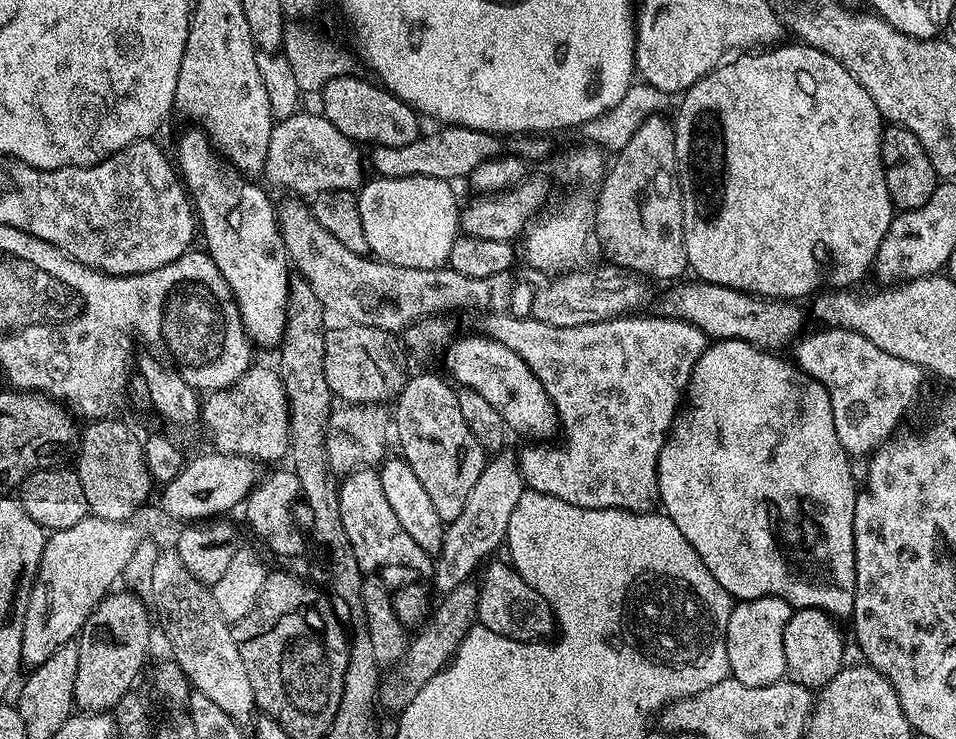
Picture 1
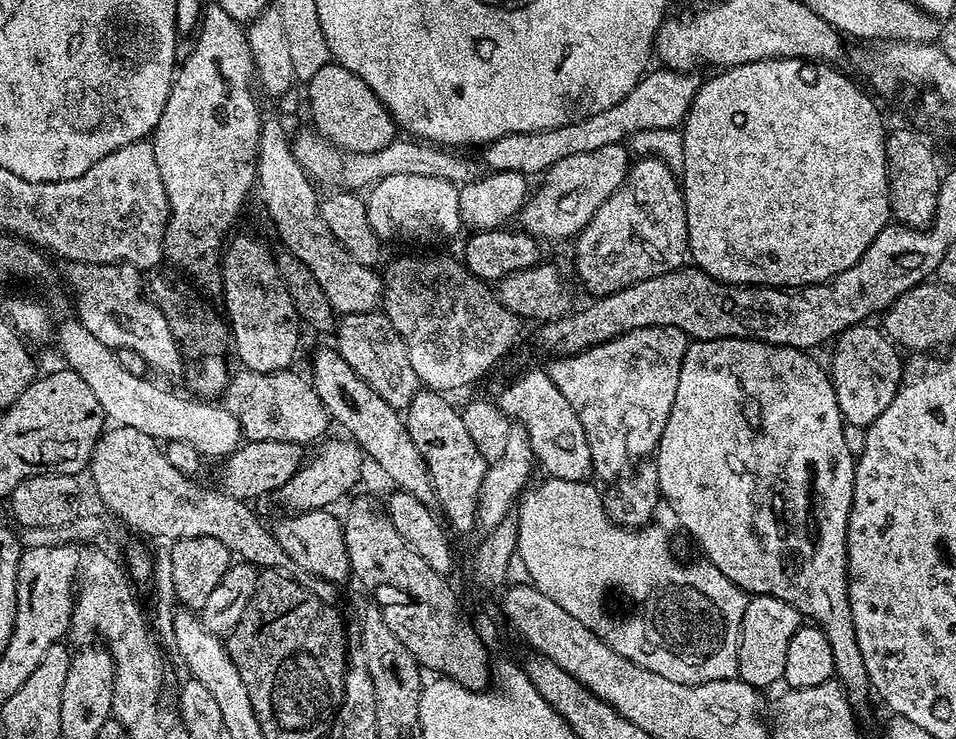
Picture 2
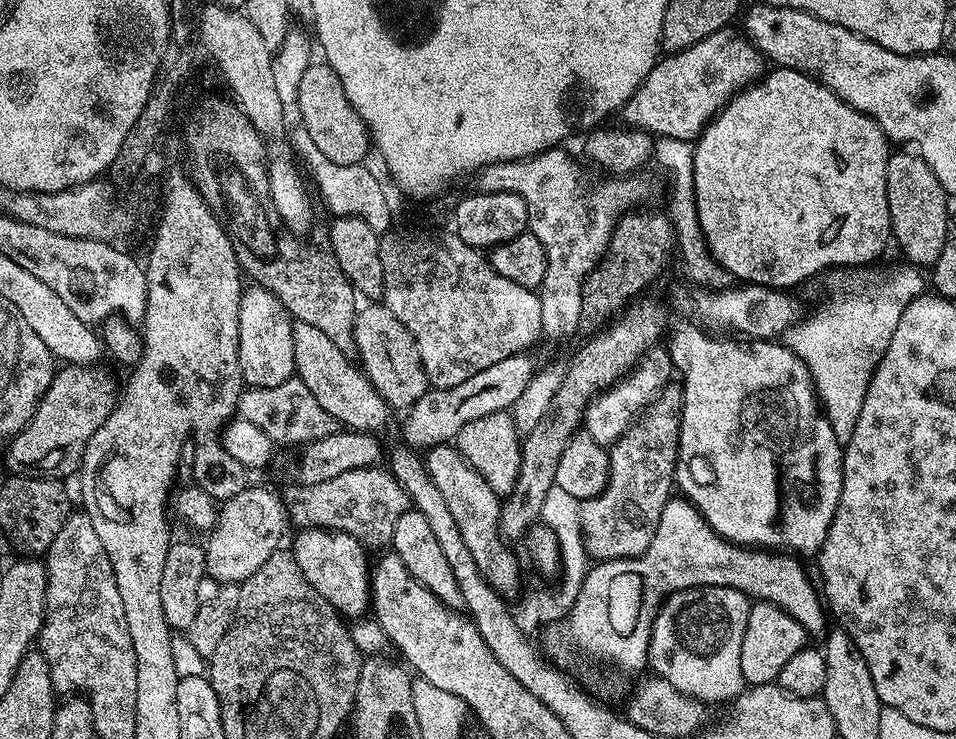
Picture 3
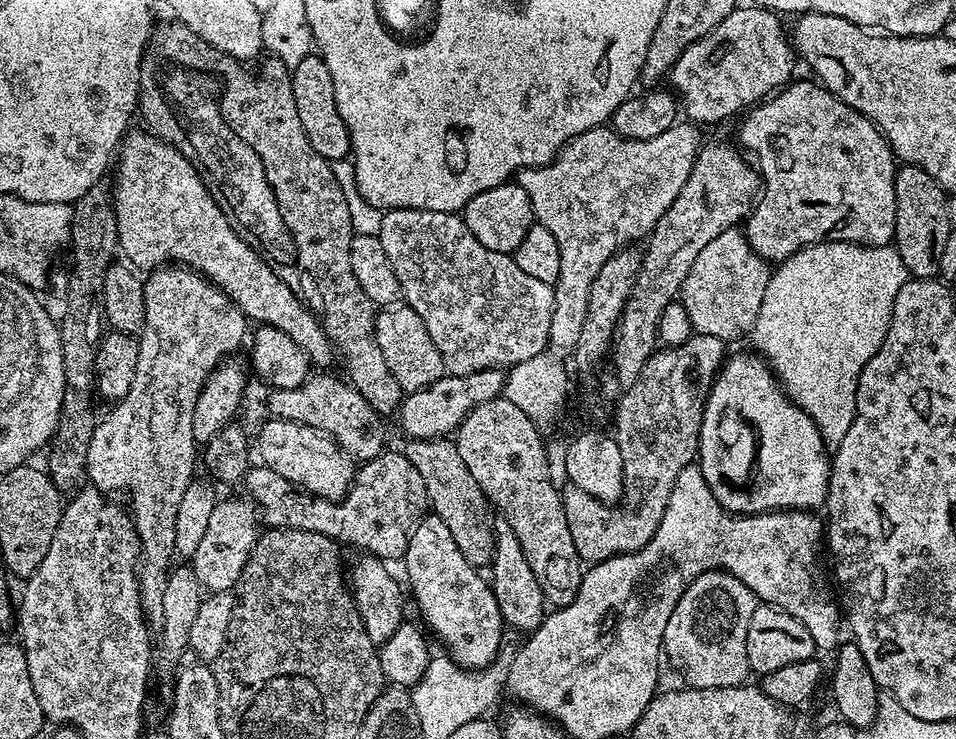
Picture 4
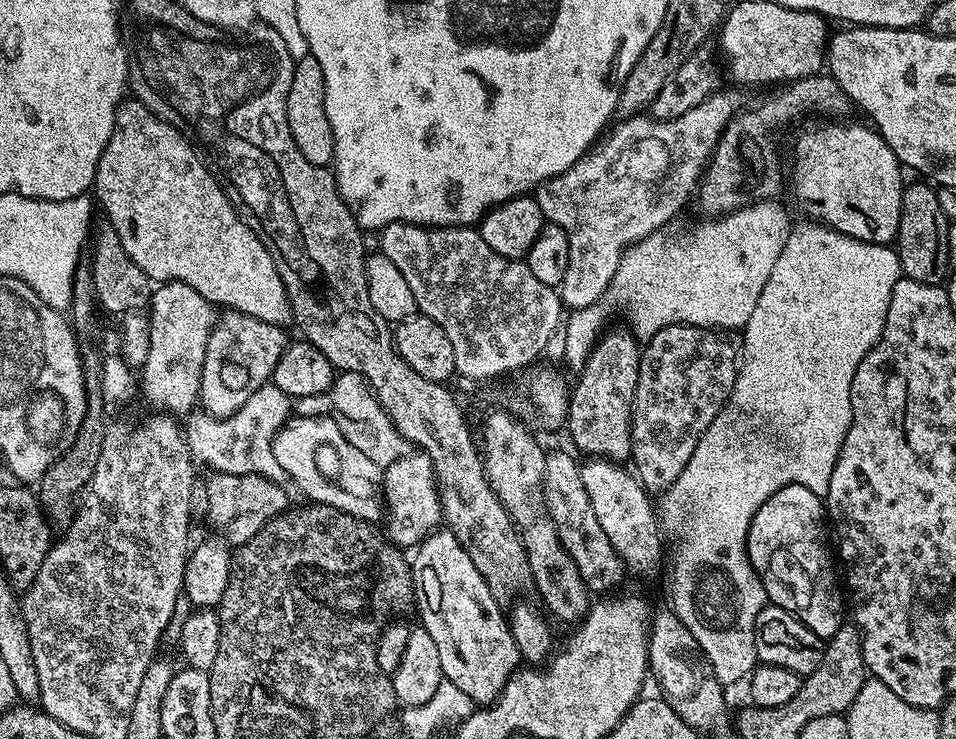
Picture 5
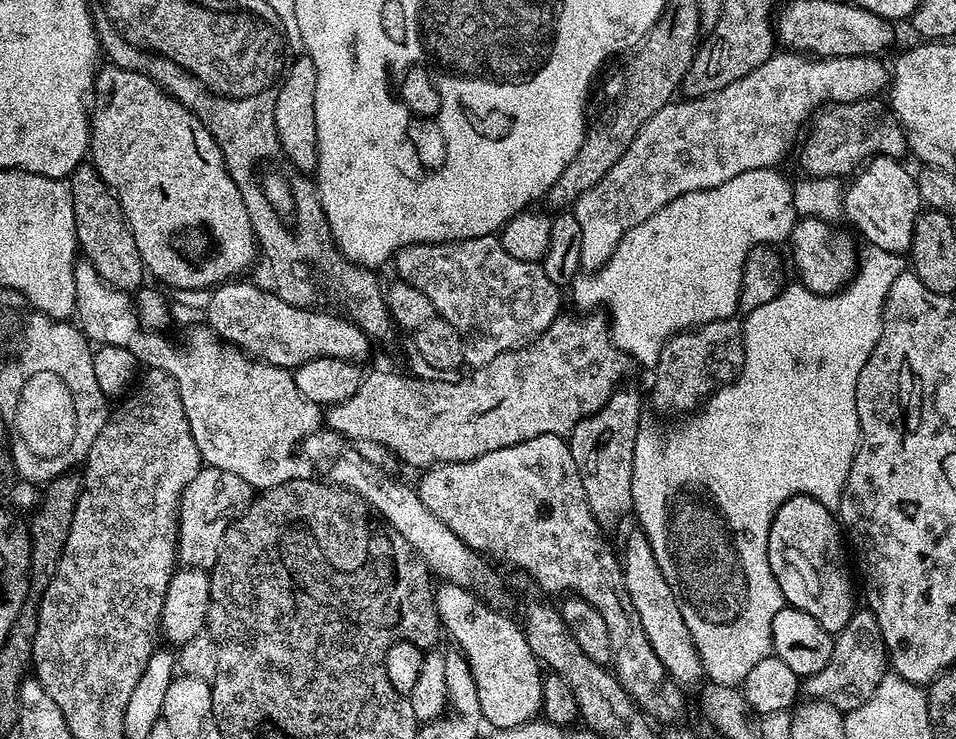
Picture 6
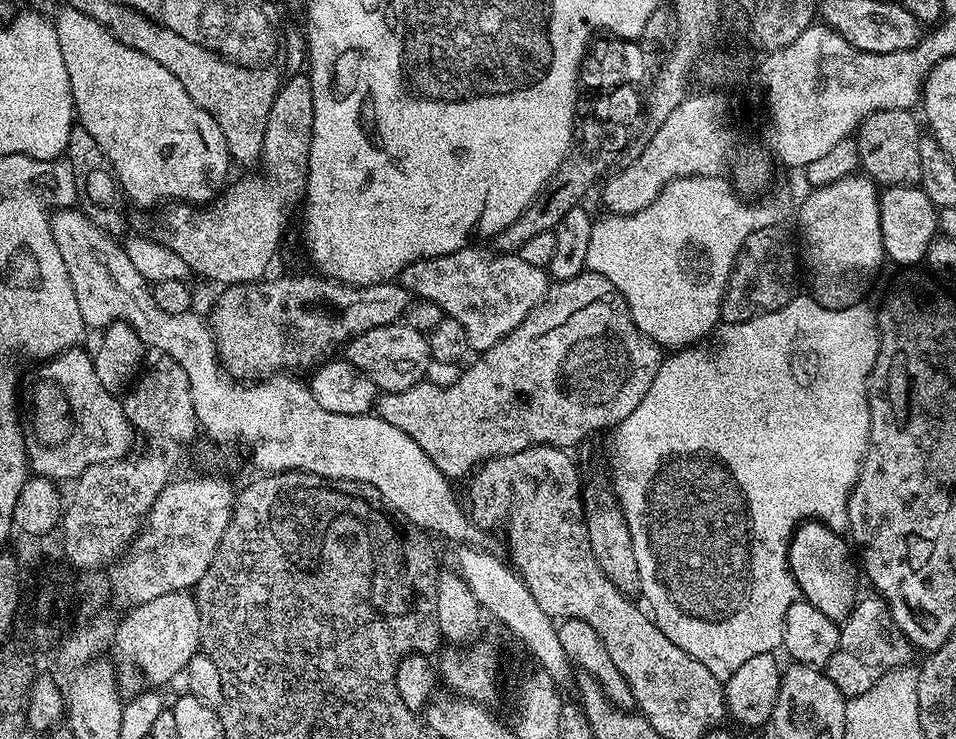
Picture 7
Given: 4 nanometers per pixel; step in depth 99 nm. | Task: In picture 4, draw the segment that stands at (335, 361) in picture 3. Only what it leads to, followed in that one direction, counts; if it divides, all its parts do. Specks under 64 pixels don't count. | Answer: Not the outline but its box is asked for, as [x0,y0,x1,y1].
[112,130,334,365]

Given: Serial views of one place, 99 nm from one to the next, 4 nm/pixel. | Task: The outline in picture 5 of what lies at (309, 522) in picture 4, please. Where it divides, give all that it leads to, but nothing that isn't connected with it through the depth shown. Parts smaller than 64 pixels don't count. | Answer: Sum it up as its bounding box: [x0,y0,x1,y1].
[206,450,442,550]

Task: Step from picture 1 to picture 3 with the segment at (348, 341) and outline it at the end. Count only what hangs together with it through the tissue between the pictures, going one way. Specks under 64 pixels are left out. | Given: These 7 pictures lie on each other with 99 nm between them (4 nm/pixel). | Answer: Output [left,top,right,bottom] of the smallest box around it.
[350,302,430,410]

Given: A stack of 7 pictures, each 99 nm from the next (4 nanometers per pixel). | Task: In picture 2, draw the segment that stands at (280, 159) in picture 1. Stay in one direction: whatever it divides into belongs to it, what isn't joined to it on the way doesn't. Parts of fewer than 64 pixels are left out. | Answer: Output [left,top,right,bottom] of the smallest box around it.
[291,131,482,190]

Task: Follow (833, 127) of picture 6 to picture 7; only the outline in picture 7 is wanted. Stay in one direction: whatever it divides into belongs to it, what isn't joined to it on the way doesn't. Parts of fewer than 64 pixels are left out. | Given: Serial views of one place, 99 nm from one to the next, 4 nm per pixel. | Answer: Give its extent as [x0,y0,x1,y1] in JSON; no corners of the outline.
[854,110,922,186]

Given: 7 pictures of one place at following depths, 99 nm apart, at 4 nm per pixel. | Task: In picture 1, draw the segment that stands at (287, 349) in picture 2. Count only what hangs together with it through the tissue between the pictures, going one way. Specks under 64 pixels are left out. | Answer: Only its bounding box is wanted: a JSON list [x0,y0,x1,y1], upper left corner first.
[174,126,290,348]

